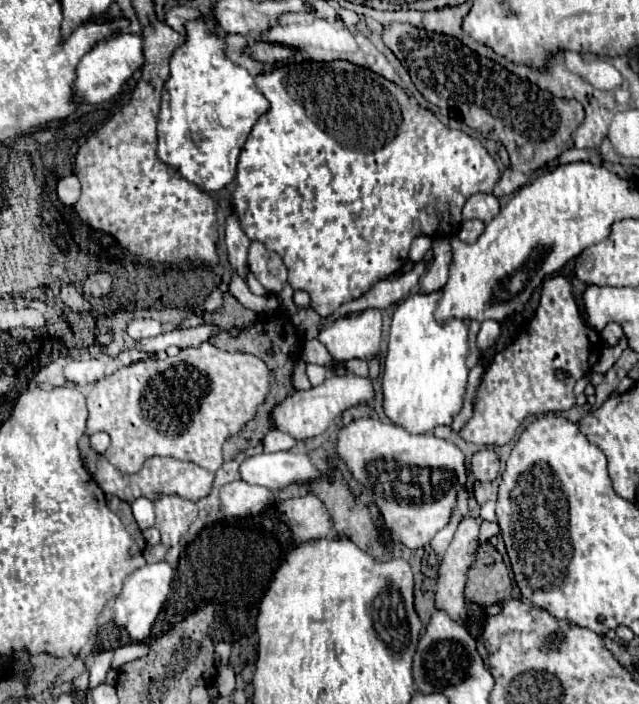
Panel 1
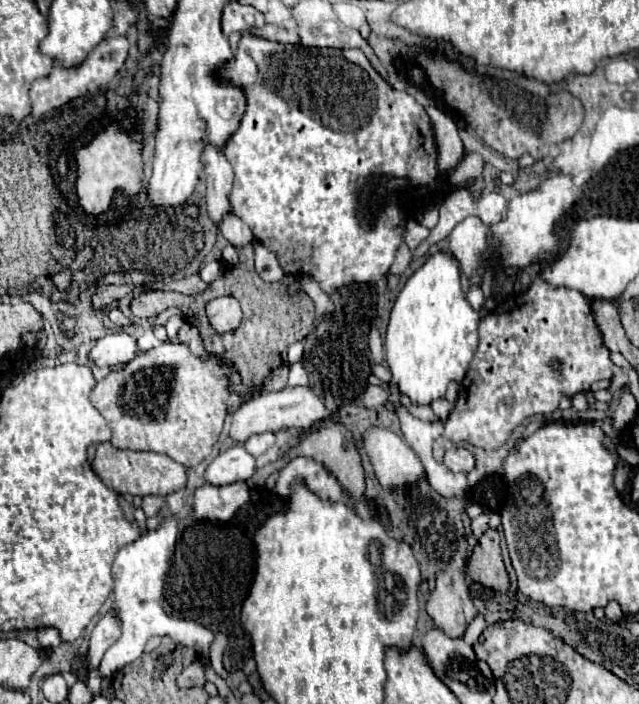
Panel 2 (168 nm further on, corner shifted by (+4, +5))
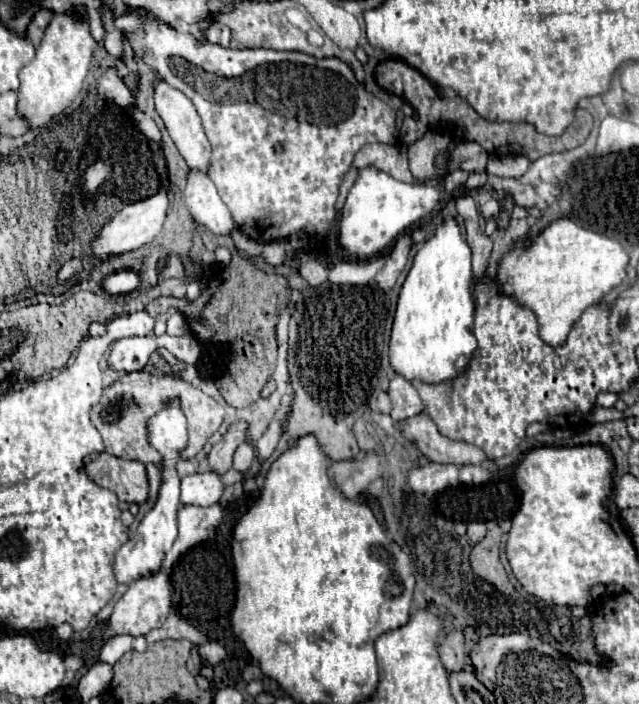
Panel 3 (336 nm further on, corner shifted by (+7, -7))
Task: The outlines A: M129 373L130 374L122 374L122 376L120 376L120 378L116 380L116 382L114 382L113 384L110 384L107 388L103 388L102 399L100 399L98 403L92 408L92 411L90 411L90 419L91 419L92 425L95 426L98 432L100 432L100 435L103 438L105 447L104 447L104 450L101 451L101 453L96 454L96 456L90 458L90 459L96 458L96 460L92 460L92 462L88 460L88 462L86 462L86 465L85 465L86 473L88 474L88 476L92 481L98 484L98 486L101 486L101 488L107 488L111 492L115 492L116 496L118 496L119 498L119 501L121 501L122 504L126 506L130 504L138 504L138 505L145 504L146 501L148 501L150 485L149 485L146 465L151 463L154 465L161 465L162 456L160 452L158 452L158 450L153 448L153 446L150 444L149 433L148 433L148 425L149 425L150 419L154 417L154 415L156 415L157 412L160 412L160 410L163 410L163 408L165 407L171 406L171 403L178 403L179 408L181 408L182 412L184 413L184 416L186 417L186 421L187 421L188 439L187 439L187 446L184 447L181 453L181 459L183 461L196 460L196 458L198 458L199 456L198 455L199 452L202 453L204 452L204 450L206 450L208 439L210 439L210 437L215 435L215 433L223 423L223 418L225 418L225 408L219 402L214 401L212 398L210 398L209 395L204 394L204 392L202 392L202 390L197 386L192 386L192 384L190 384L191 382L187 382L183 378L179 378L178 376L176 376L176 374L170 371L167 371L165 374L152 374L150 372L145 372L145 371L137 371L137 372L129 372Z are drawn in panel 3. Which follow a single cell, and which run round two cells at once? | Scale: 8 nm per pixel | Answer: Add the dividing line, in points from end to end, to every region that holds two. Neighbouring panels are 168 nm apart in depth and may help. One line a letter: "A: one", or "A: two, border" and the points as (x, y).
A: two, border (103, 450), (124, 459), (139, 460), (145, 465)

